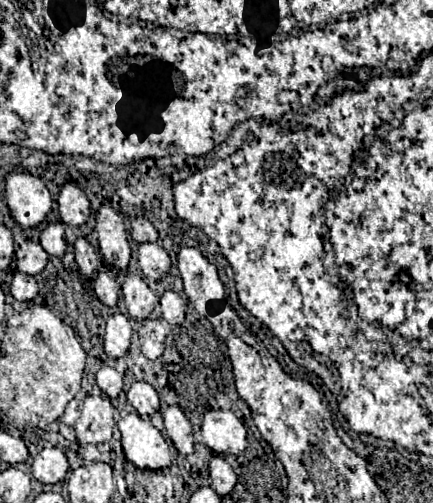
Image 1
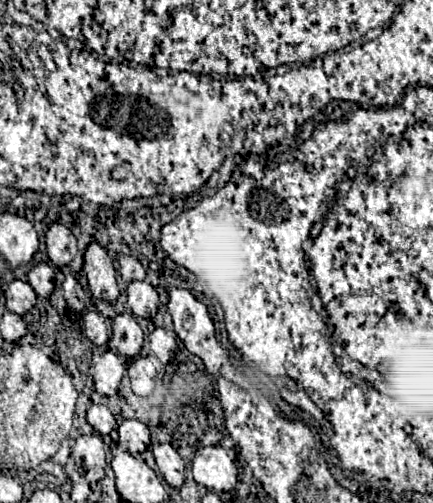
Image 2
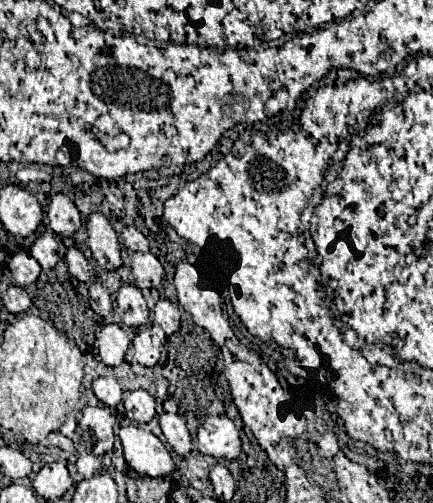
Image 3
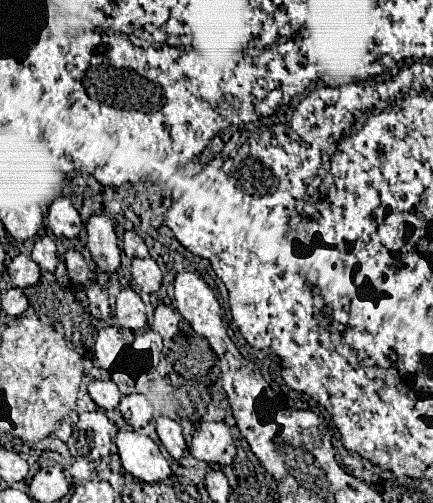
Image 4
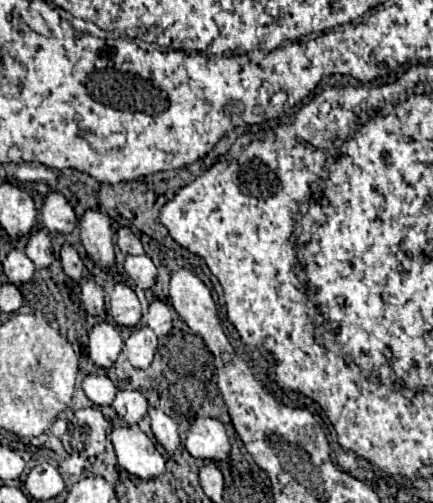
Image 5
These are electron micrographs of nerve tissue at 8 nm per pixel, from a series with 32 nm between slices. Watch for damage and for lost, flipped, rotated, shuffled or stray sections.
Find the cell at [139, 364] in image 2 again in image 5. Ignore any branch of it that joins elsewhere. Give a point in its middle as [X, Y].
[141, 346]

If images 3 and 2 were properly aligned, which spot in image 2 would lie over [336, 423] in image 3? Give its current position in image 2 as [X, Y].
[329, 453]

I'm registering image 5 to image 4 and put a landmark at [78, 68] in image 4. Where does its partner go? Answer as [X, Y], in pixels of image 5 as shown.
[83, 71]

